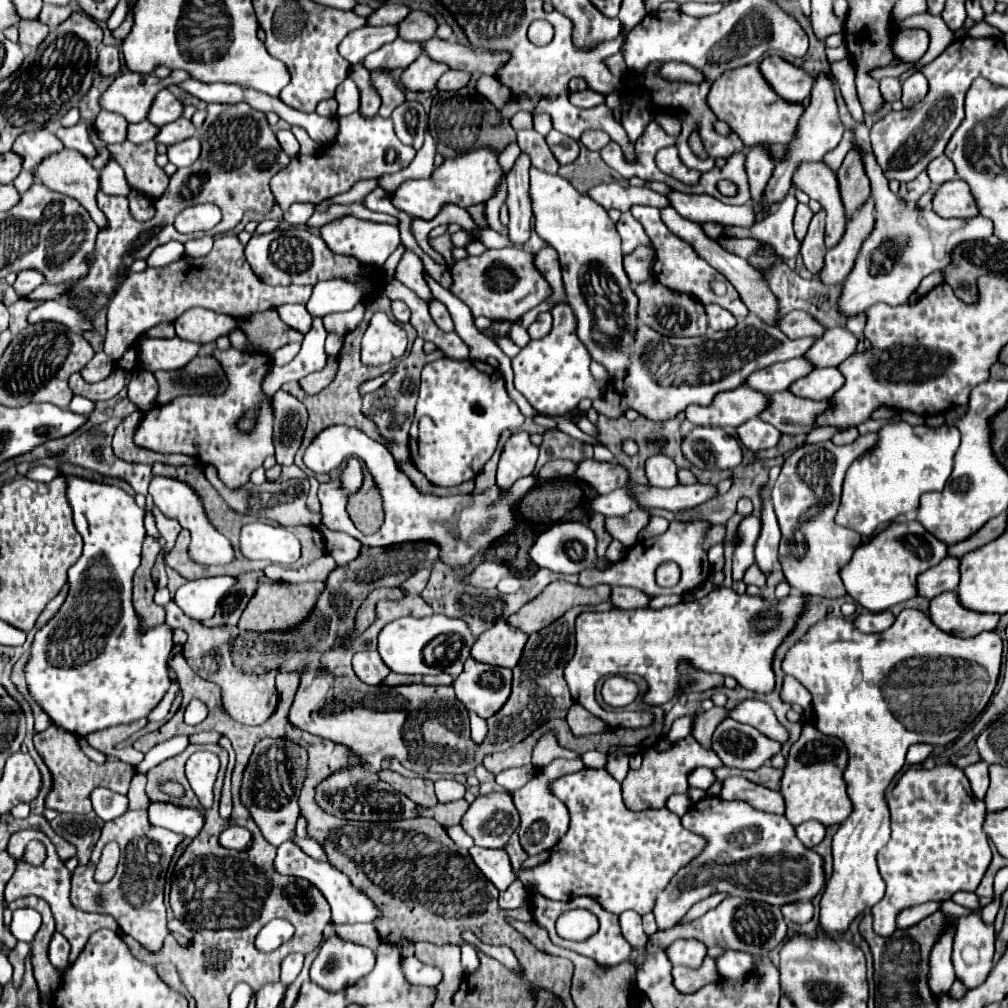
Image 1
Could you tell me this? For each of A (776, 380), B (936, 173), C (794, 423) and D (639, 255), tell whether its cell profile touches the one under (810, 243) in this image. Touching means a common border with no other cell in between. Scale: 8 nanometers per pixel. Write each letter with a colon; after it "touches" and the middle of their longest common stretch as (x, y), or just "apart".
A: apart
B: apart
C: apart
D: apart

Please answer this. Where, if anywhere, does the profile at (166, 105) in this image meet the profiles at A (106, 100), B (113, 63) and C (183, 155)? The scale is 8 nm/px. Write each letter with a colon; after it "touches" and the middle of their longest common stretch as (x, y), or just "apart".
A: touches (153, 100)
B: apart
C: apart

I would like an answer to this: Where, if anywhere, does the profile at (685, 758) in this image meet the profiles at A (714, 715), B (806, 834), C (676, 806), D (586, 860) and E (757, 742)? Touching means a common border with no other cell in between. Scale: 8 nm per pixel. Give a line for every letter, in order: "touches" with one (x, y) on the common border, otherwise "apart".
A: touches (699, 742)
B: apart
C: touches (673, 794)
D: touches (630, 808)
E: touches (717, 755)

